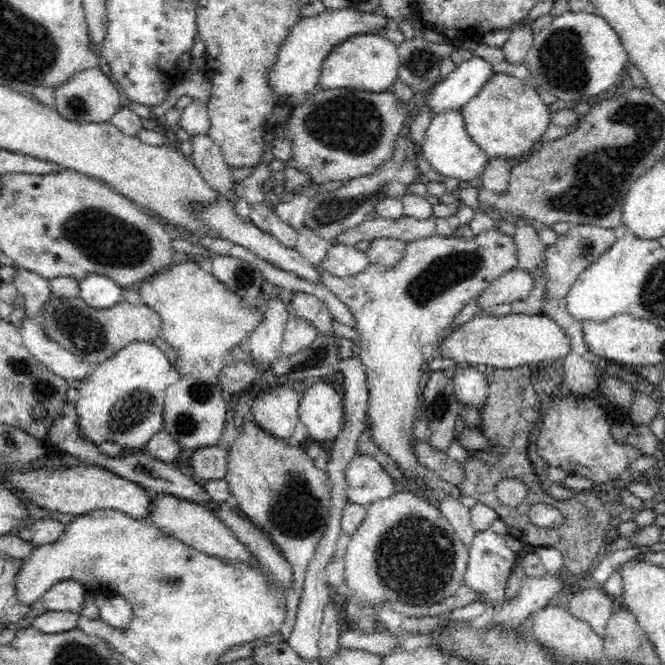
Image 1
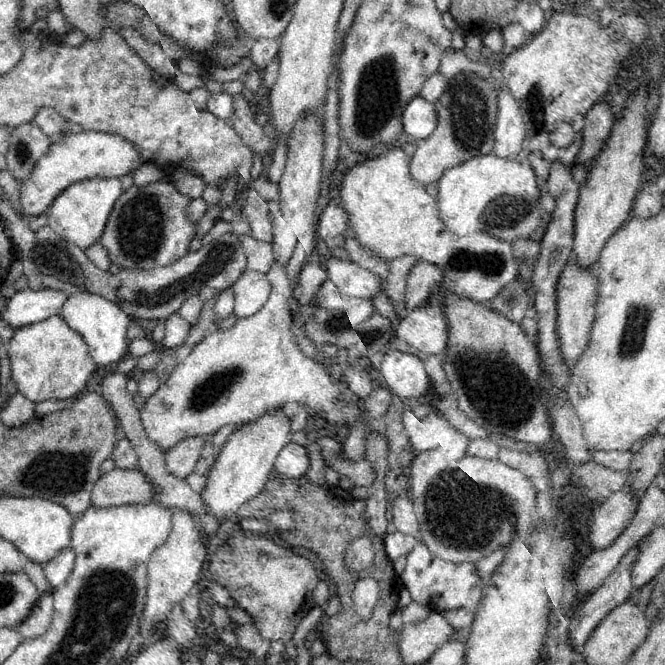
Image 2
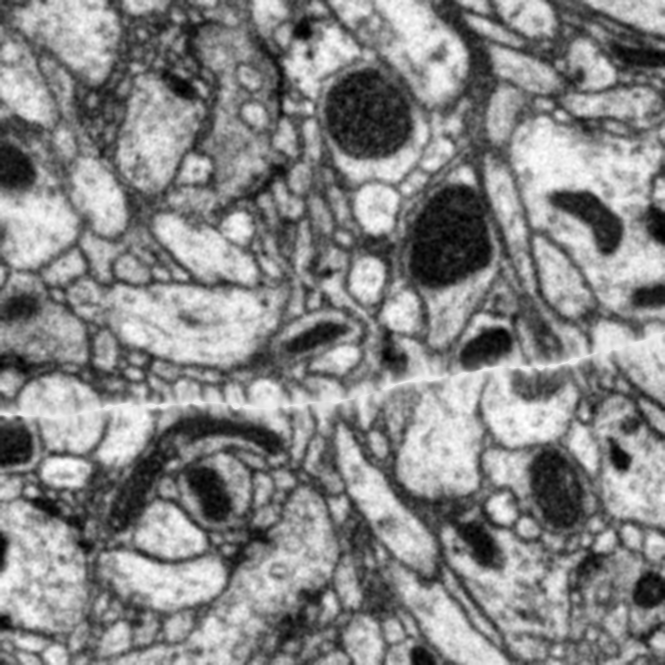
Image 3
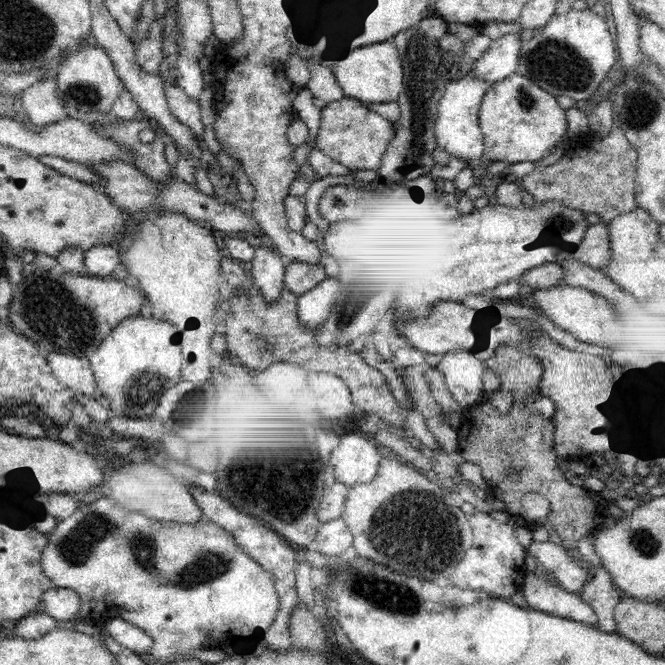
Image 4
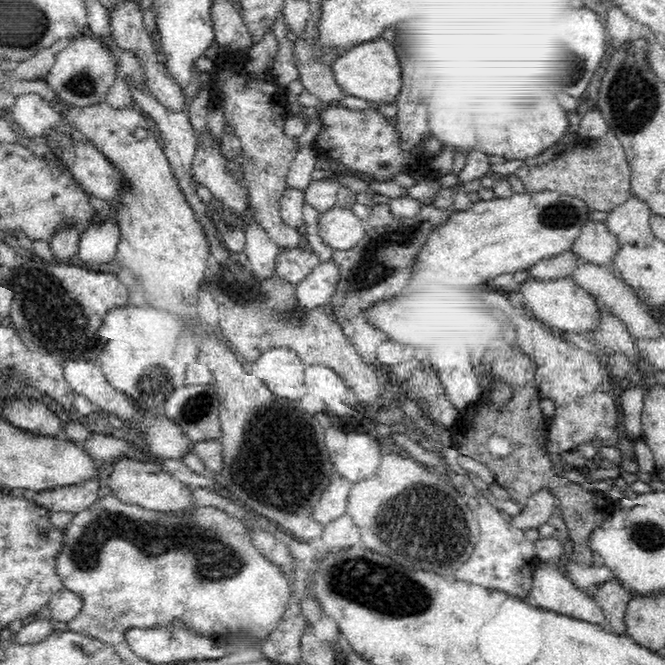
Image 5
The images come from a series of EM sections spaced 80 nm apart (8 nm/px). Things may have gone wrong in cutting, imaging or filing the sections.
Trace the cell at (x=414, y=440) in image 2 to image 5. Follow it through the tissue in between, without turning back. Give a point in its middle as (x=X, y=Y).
(x=359, y=461)

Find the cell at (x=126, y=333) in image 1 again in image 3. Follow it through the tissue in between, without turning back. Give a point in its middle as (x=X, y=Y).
(x=547, y=481)

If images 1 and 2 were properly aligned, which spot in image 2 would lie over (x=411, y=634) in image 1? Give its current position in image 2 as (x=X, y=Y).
(x=551, y=569)

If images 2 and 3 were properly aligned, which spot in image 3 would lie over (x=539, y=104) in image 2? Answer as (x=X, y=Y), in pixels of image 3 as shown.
(x=623, y=461)

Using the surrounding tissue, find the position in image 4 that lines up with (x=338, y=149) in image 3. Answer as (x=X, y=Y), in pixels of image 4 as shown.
(x=422, y=494)

